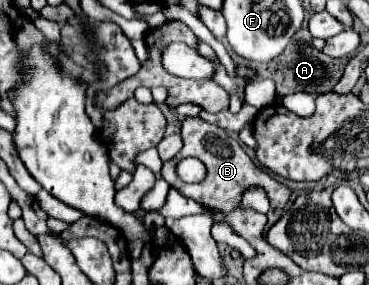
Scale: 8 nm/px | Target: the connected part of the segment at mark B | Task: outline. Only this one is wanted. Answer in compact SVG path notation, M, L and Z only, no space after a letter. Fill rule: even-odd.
M191 117L191 119L185 119L185 123L181 127L181 139L183 139L183 149L173 159L169 159L169 161L163 163L161 177L171 187L175 187L177 191L181 191L185 197L201 203L205 209L211 209L211 211L231 211L233 207L239 205L243 191L247 187L251 187L251 185L257 185L257 187L263 187L267 191L273 209L285 207L291 191L283 183L277 183L273 177L269 177L263 169L259 169L249 159L249 155L243 151L243 147L233 137L229 137L221 127L209 125L203 119L199 119L199 117ZM183 157L197 157L197 159L201 159L205 163L205 167L207 167L205 181L201 181L201 183L183 183L177 177L175 165Z

